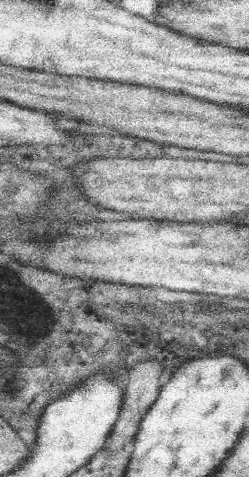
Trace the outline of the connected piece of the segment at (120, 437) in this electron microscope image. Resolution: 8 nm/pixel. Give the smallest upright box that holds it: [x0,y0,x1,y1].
[105,361,167,452]

